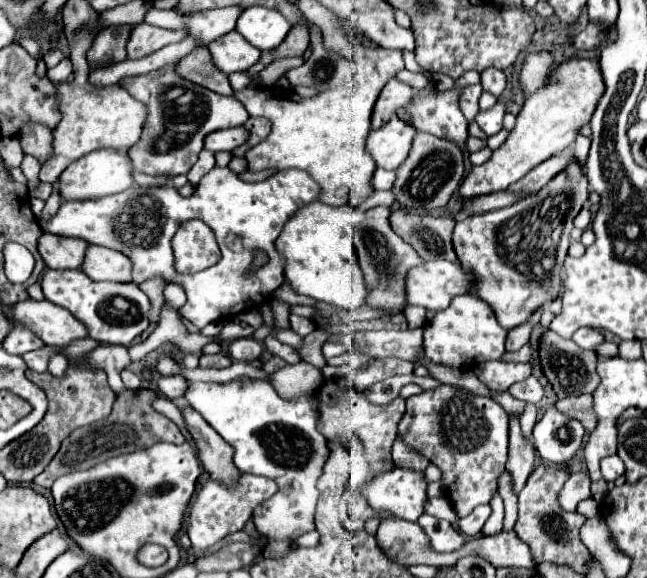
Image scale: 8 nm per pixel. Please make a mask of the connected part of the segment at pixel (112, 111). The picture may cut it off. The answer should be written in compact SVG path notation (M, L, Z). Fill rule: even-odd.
M89 30L77 32L73 44L69 44L69 58L73 62L73 80L59 82L55 84L57 92L57 102L59 102L59 112L61 112L61 122L53 130L53 154L41 164L39 170L39 180L41 182L51 182L57 184L59 174L75 160L81 156L101 150L101 148L131 148L139 136L141 136L141 124L145 122L147 108L139 100L135 100L125 88L119 84L109 86L109 88L93 88L88 83L89 72L84 67L87 64L87 50L93 44L95 34L89 34Z

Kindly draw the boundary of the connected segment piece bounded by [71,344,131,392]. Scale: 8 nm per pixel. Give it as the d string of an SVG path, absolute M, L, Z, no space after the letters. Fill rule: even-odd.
M101 344L97 350L91 352L91 356L81 358L81 360L71 360L71 362L85 362L91 368L103 368L109 376L109 385L115 392L123 390L121 372L131 364L129 358L129 348L127 346L109 346Z

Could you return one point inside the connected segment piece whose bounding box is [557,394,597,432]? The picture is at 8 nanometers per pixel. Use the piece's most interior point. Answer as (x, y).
(581, 406)

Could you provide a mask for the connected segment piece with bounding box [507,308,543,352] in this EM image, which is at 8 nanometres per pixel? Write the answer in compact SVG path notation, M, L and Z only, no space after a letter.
M539 308L535 314L533 314L525 324L521 324L519 328L513 328L509 330L507 334L507 350L513 352L513 350L519 350L523 344L527 344L529 340L529 334L532 333L534 324L538 324L542 315L543 308Z

